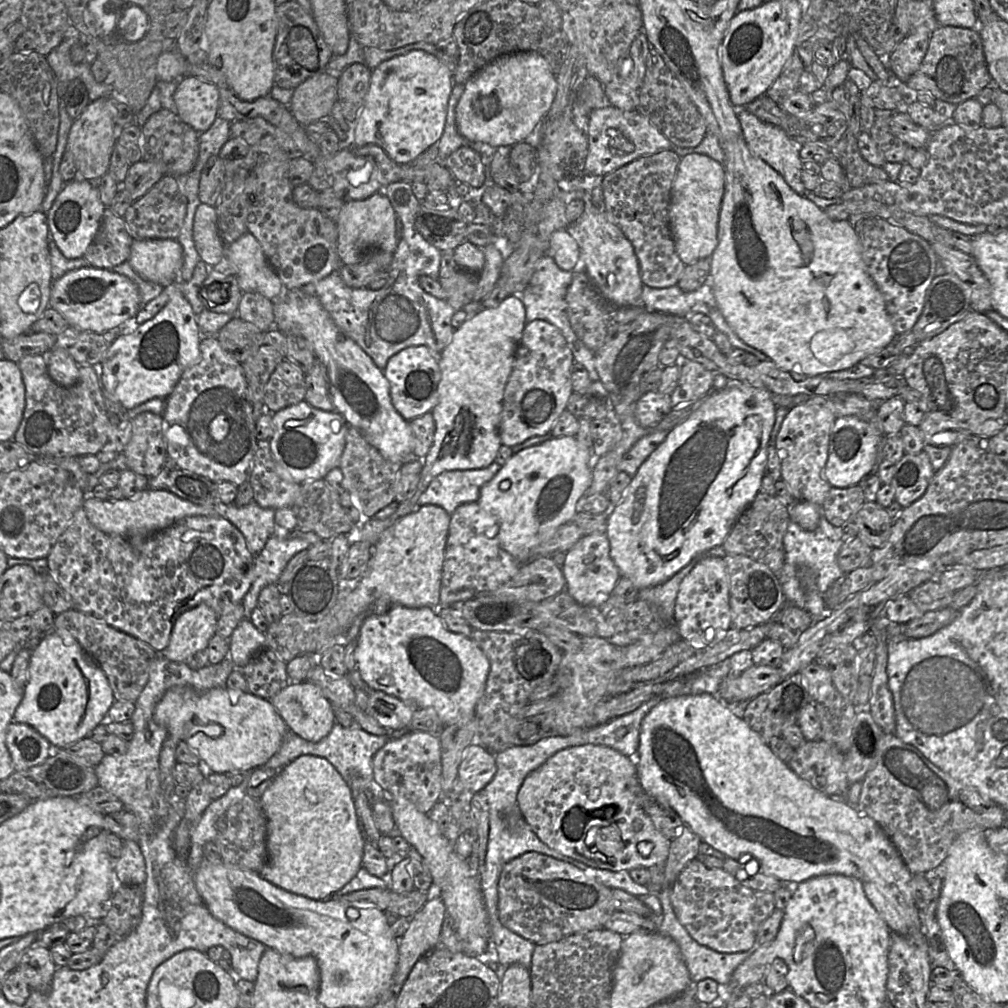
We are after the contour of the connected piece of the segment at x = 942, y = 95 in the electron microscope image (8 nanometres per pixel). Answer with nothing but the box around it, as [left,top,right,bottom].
[905,26,991,105]

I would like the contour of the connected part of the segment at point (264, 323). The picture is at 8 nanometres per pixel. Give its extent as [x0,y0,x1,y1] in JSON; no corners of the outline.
[237,292,275,331]

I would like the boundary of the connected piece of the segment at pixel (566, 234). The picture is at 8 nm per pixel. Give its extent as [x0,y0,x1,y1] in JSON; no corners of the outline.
[548,229,583,272]

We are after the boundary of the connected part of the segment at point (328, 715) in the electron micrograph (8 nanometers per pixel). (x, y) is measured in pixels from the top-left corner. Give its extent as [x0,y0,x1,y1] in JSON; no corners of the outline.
[270,683,336,742]

